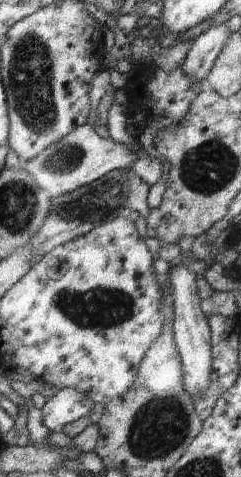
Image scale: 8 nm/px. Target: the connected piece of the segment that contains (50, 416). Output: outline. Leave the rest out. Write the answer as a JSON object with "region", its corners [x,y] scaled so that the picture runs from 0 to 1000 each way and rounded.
{"region":[[[299,811],[245,816],[228,828],[199,826],[174,855],[178,887],[216,908],[257,906],[257,895],[369,868],[394,843],[344,822]]]}

